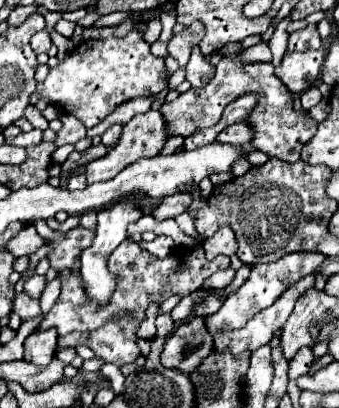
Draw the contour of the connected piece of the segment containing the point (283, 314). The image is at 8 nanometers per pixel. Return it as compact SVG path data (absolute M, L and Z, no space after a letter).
M314 274L304 276L300 282L296 282L296 286L290 286L272 306L260 310L260 314L254 314L240 330L224 330L224 334L216 334L214 350L240 356L242 352L254 352L260 346L268 344L272 332L276 328L282 328L282 324L292 314L298 296L304 290L312 288L314 280Z

